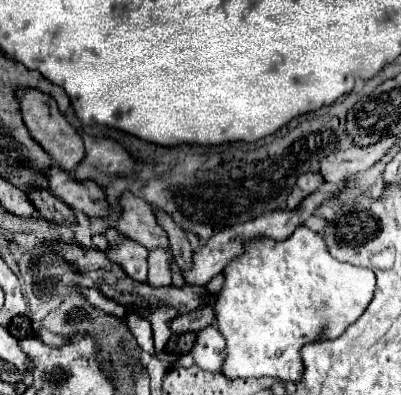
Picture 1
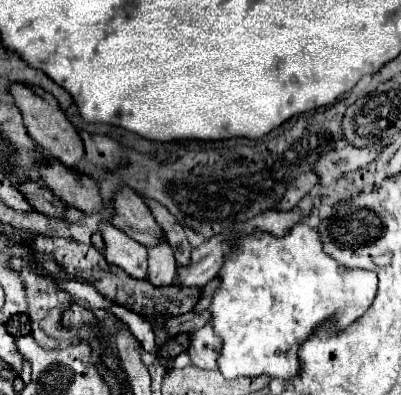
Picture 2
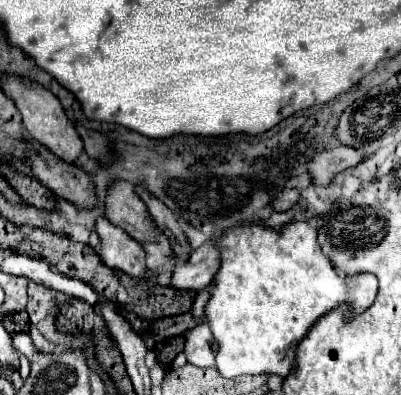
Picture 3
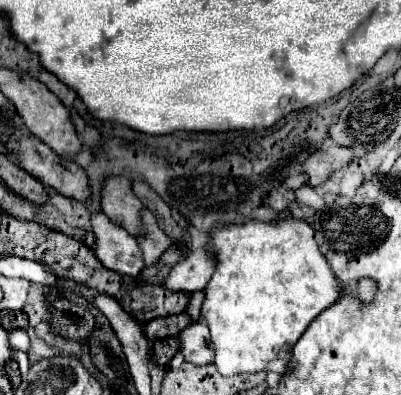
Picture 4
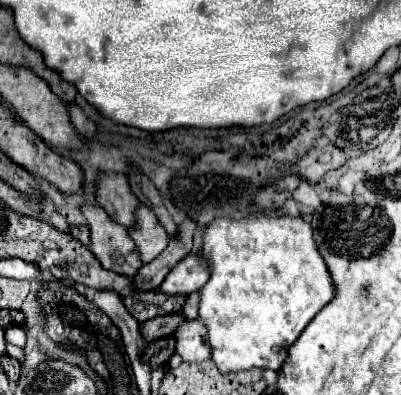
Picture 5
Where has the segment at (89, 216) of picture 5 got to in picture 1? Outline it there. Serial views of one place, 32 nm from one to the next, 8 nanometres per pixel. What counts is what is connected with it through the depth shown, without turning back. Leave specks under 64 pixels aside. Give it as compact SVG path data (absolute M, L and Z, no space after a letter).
M108 228L104 232L106 240L108 240L108 250L106 256L110 262L120 264L124 268L124 272L128 276L132 276L138 282L146 282L146 272L148 272L148 264L146 264L146 256L148 250L144 246L140 246L138 242L132 242L130 238L122 236L118 230Z

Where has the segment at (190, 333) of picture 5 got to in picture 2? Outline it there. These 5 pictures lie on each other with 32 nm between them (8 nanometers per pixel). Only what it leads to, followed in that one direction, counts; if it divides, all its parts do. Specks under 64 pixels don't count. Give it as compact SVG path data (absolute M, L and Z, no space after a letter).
M206 324L190 334L190 344L186 354L190 362L198 368L216 368L216 354L220 352L220 340L216 340L212 326Z

